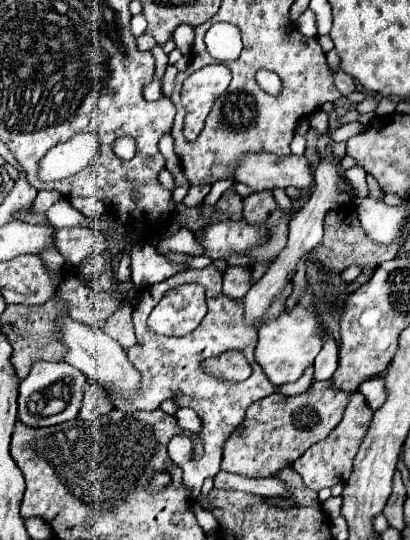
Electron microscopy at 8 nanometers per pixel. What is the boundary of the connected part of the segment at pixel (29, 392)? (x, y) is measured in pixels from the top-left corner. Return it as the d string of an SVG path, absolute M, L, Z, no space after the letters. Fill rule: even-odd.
M35 362L31 366L29 376L19 384L19 420L29 426L29 428L41 428L41 426L55 426L67 420L77 418L79 408L81 408L81 400L83 400L83 388L85 388L87 378L73 366L65 364L65 362ZM47 398L61 398L67 402L65 410L55 414L55 416L41 416L41 410L47 404Z

